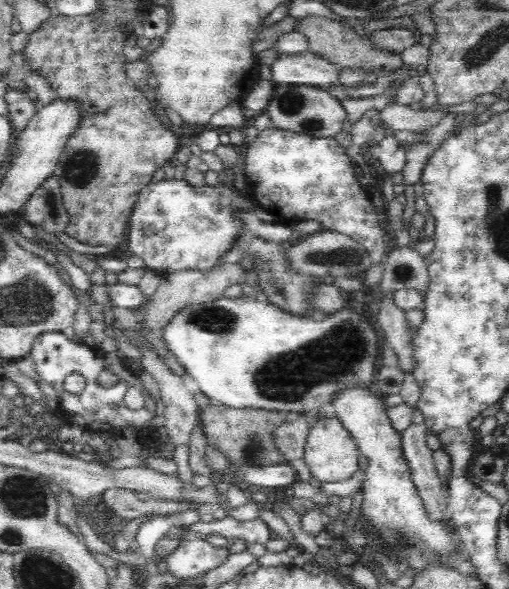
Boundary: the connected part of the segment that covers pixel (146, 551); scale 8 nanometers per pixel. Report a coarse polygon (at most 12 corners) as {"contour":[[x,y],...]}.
{"contour":[[204,510],[154,515],[138,529],[139,556],[155,555],[155,544],[179,524],[202,521]]}

